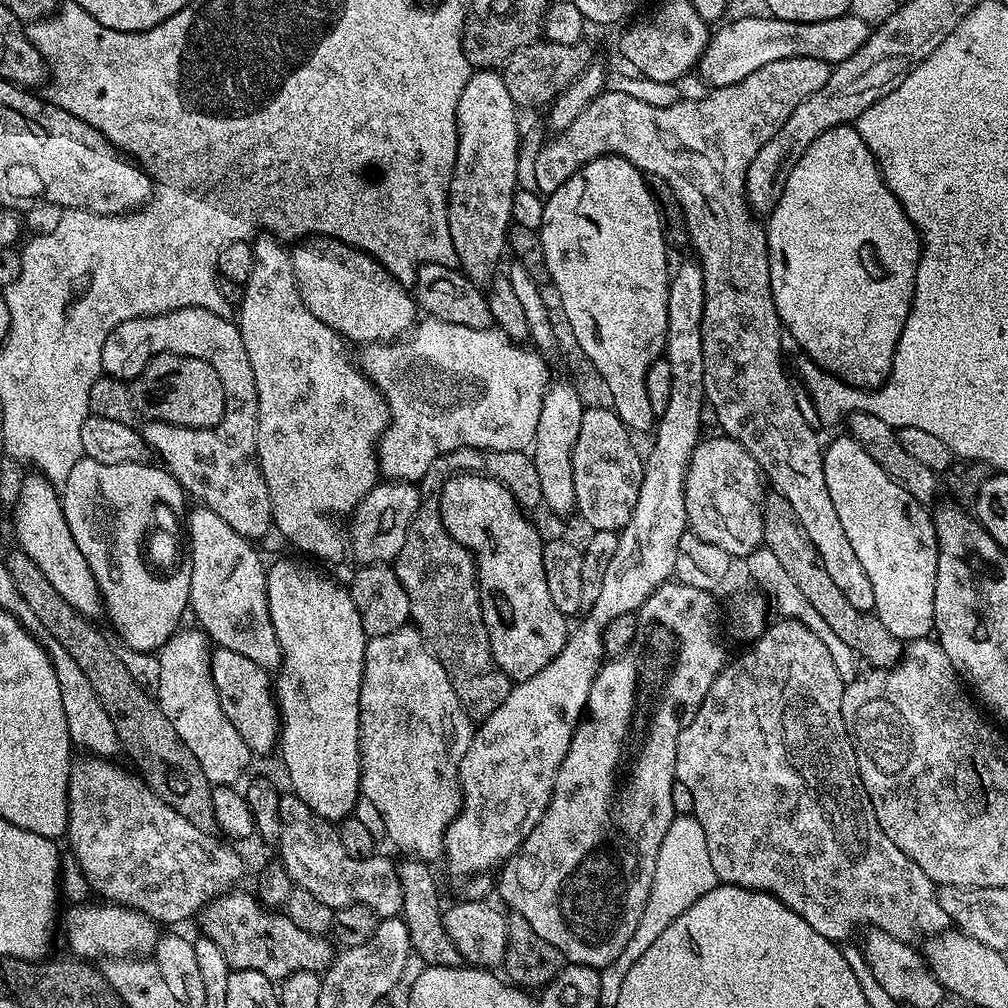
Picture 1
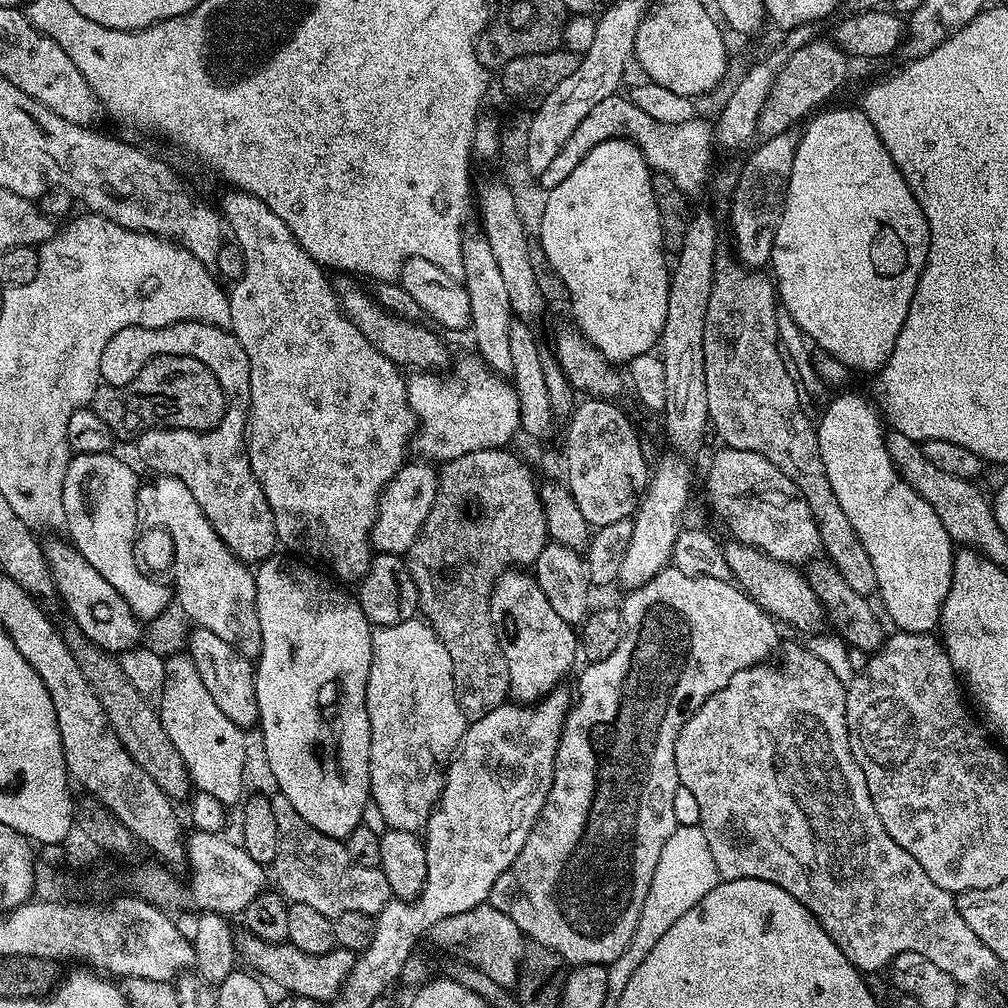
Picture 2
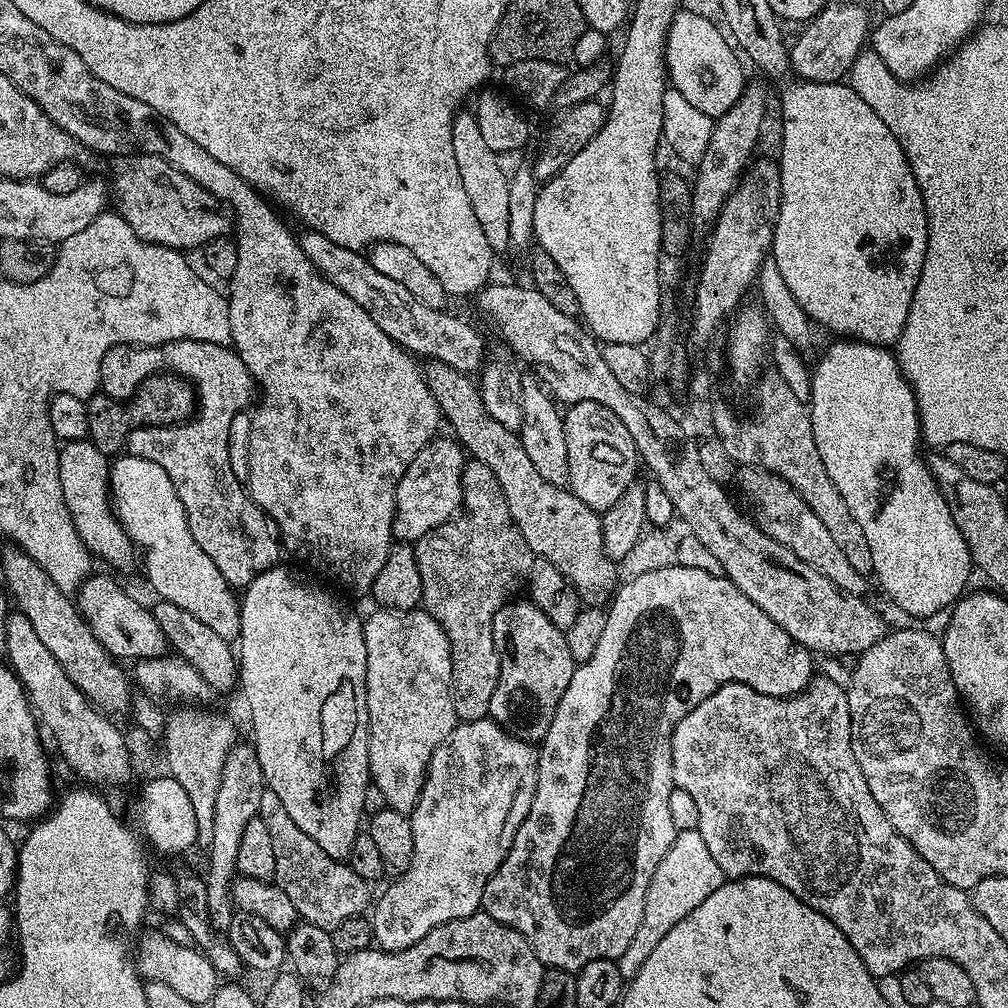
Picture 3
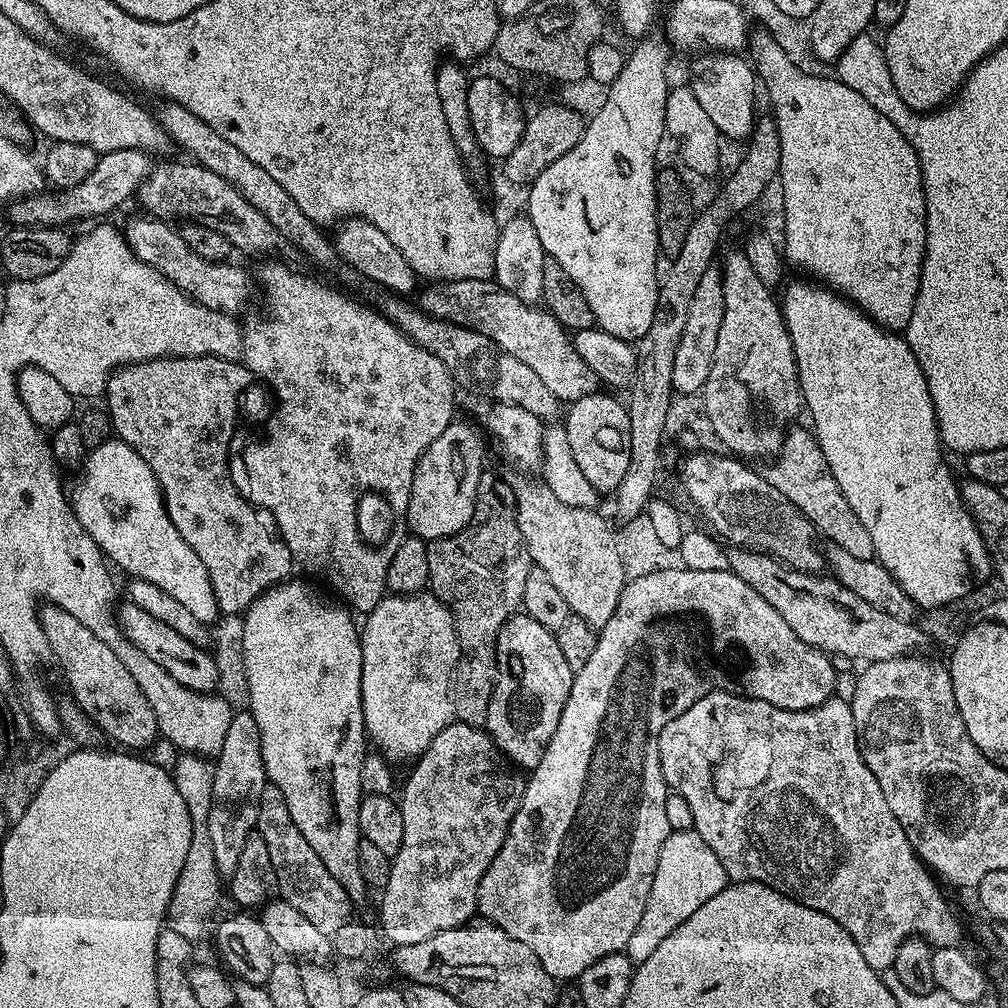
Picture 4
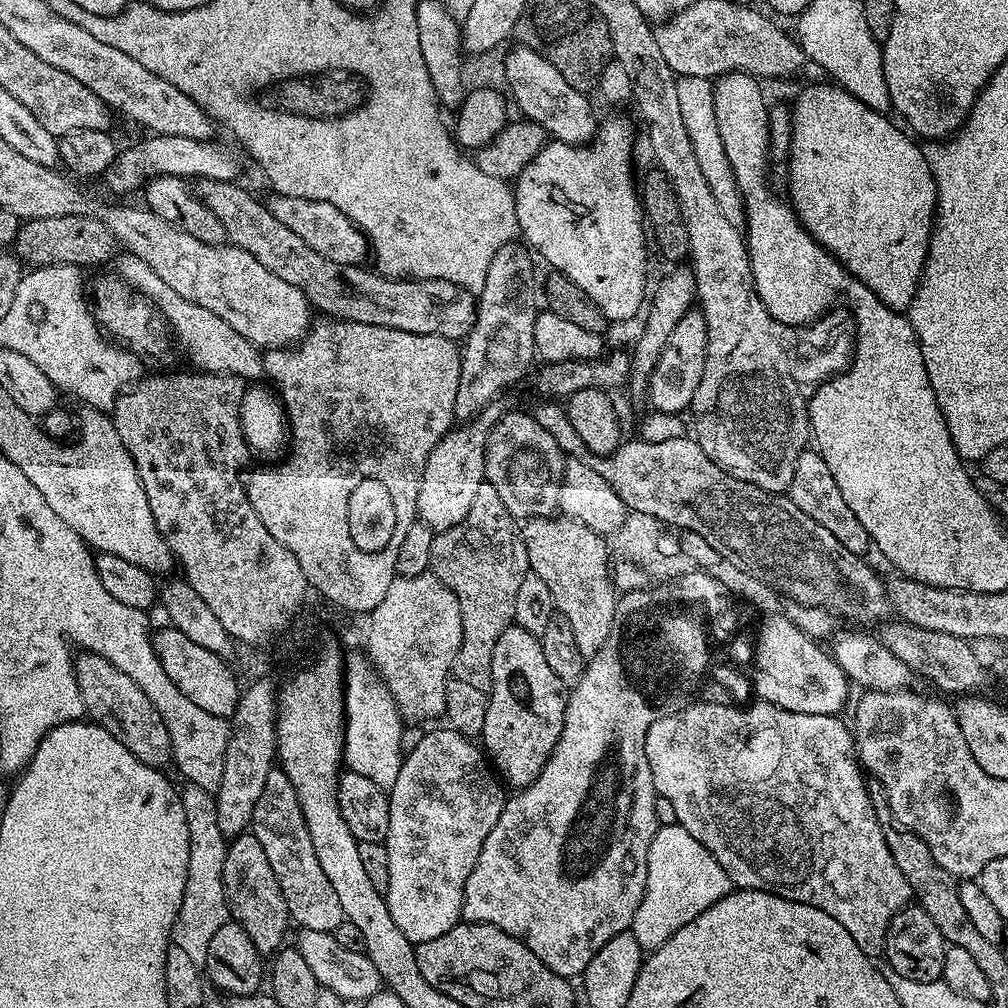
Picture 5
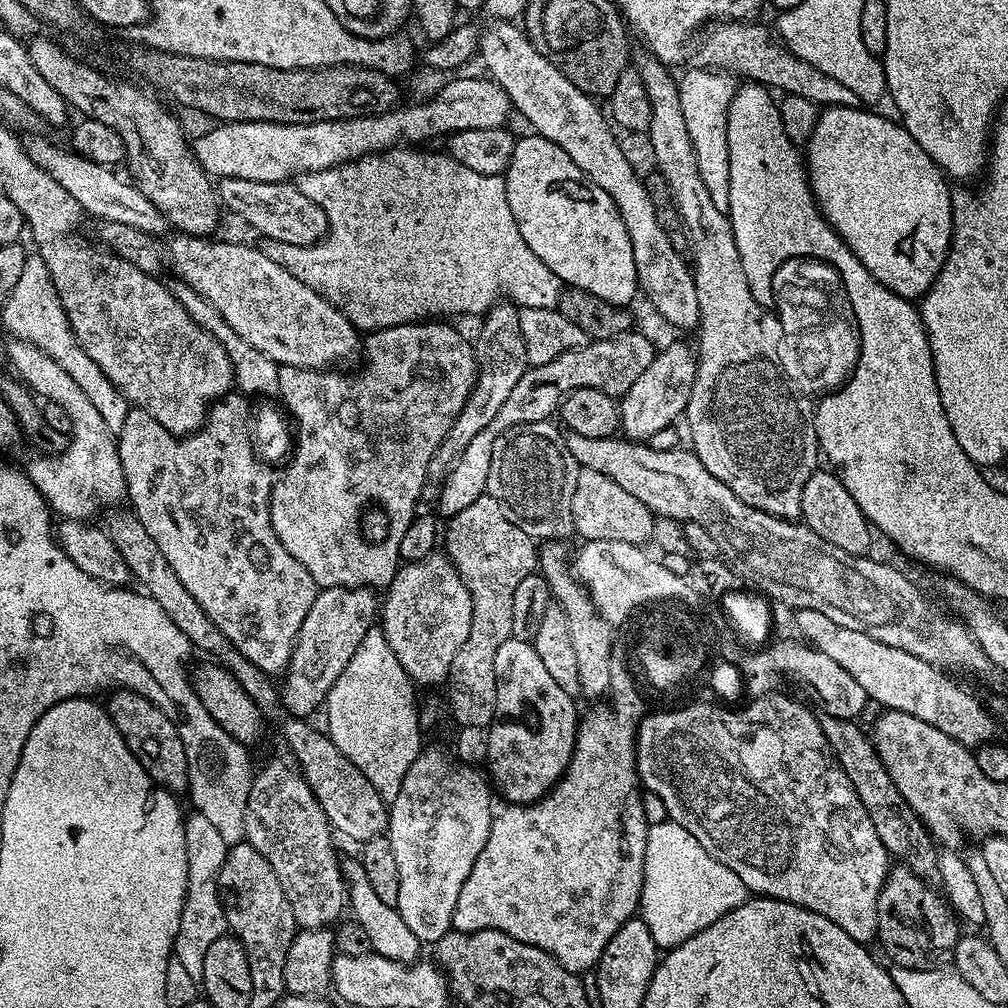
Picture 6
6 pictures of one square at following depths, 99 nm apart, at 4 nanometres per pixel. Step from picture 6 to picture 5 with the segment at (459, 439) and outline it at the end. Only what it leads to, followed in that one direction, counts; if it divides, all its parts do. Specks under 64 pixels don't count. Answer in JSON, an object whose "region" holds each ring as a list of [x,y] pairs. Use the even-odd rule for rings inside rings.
{"region":[[[513,242],[502,246],[498,254],[494,254],[494,262],[490,262],[490,270],[486,270],[486,282],[476,301],[476,321],[462,341],[460,381],[458,394],[454,398],[454,414],[457,421],[473,420],[485,406],[500,398],[511,384],[518,383],[531,370],[532,359],[537,359],[532,331],[538,308],[537,305],[532,305],[532,300],[528,297],[528,283],[532,280],[532,260],[534,261],[533,253],[523,243]]]}

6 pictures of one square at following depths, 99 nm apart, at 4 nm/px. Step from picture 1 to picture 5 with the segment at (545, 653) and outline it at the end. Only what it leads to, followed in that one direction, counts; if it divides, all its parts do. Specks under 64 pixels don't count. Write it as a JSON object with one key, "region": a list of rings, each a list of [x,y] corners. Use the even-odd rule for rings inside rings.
{"region":[[[509,626],[500,635],[498,642],[494,642],[492,694],[488,697],[486,722],[482,733],[483,751],[490,757],[495,771],[504,772],[502,780],[505,785],[513,784],[513,789],[519,790],[535,782],[562,734],[567,705],[566,685],[560,681],[558,674],[554,674],[554,670],[550,670],[550,662],[546,662],[539,639],[526,630]]]}

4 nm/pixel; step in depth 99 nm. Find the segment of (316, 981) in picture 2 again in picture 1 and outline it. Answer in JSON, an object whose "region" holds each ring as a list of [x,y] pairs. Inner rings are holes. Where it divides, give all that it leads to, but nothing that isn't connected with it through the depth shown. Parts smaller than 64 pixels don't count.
{"region":[[[233,890],[225,892],[222,896],[215,896],[209,900],[198,913],[200,920],[199,931],[210,942],[217,943],[222,949],[222,954],[226,954],[226,962],[232,970],[258,970],[258,974],[266,974],[274,982],[282,982],[286,977],[295,972],[315,972],[323,973],[328,969],[334,959],[334,944],[331,939],[314,934],[306,934],[306,930],[294,926],[290,918],[283,911],[269,910],[256,899],[251,891],[240,892]]]}

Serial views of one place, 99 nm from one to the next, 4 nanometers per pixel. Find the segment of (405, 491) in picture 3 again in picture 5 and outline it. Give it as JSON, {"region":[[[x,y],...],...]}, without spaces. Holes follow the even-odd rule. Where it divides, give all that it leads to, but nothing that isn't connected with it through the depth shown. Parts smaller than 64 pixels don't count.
{"region":[[[500,402],[490,403],[473,420],[453,427],[441,438],[438,446],[434,446],[422,474],[416,503],[419,523],[431,528],[433,533],[458,526],[458,522],[470,514],[470,506],[474,506],[474,494],[478,494],[478,486],[485,483],[484,449],[488,447],[488,435],[504,417],[505,411],[505,405],[500,405]]]}

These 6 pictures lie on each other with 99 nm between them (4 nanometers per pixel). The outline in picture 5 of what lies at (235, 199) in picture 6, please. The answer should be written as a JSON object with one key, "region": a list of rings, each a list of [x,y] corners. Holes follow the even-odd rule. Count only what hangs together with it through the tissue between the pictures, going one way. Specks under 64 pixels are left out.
{"region":[[[272,194],[269,197],[267,197],[266,203],[270,214],[274,214],[274,218],[278,218],[278,222],[282,222],[282,226],[287,226],[293,234],[298,234],[298,238],[302,238],[302,242],[306,242],[306,246],[318,250],[318,254],[322,254],[322,258],[330,258],[330,262],[339,264],[363,265],[367,261],[364,259],[370,256],[368,237],[338,206],[310,198],[294,198],[279,194]]]}

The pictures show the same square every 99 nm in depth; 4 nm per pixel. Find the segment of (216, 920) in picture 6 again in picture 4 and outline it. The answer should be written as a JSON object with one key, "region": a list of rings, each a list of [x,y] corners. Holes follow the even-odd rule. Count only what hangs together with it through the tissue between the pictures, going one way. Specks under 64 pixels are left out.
{"region":[[[180,754],[177,757],[174,779],[178,786],[178,794],[182,794],[182,802],[186,802],[186,810],[190,814],[192,837],[190,850],[186,850],[186,862],[182,862],[182,874],[178,874],[178,882],[170,898],[166,924],[174,930],[174,934],[182,934],[182,938],[199,942],[207,932],[209,935],[210,925],[213,923],[212,915],[220,904],[220,883],[222,883],[218,866],[214,866],[214,845],[210,843],[208,825],[210,806],[214,798],[214,764],[211,759],[203,756]]]}

